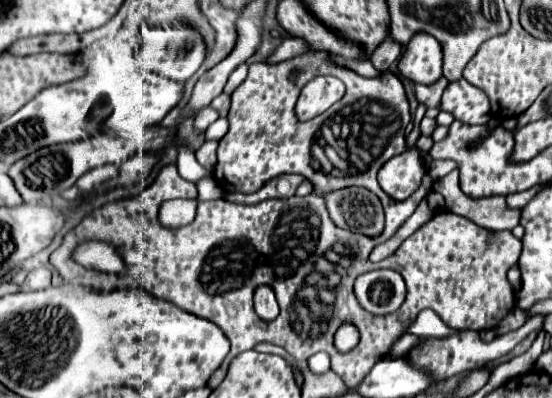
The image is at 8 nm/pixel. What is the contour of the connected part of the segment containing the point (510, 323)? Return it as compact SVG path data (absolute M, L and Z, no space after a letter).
M516 307L508 317L504 317L504 319L500 321L500 327L496 329L496 333L502 335L502 333L508 333L508 331L512 331L512 329L520 329L526 321L528 321L528 311Z

